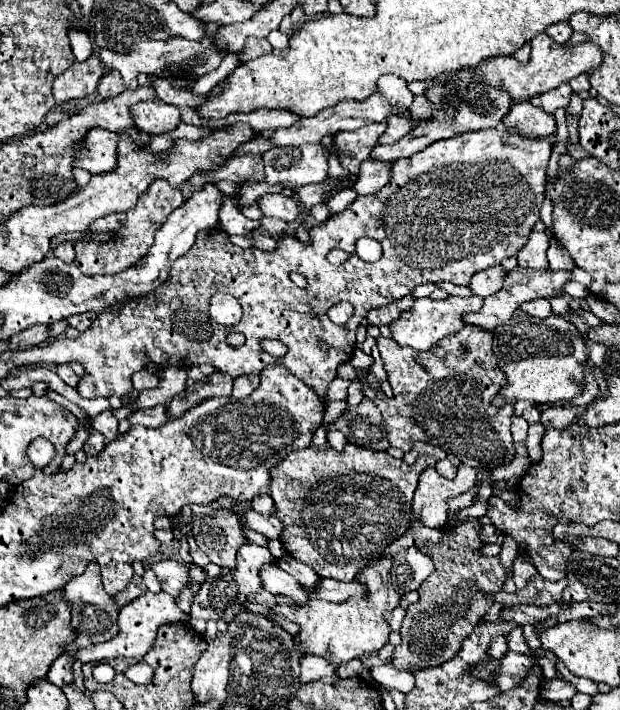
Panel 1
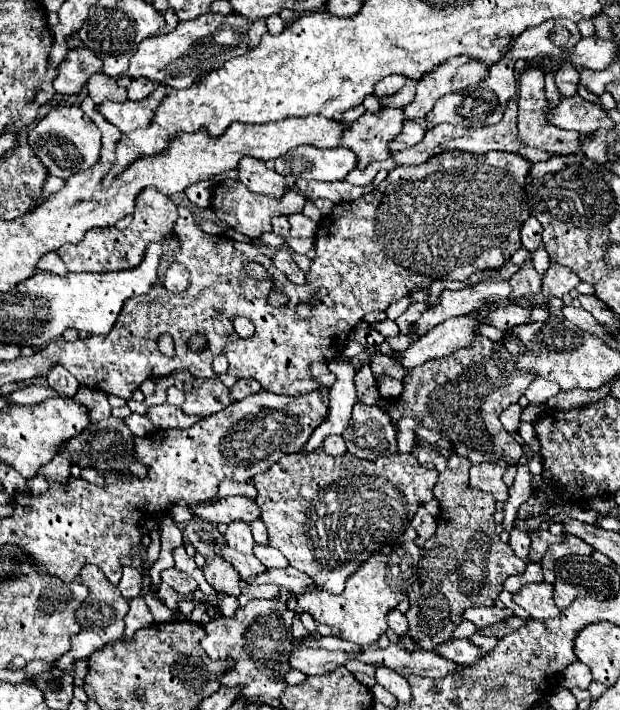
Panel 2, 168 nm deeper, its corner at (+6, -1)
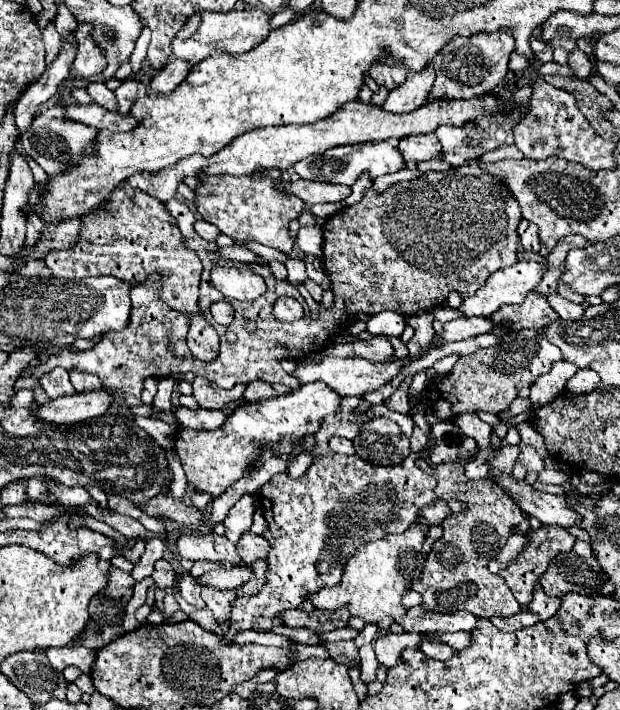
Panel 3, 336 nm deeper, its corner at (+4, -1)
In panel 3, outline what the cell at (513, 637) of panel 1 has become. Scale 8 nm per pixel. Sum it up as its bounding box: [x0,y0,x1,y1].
[436,632,472,650]

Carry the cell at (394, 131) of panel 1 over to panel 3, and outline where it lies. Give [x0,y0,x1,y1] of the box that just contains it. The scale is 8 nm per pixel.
[398,134,440,160]

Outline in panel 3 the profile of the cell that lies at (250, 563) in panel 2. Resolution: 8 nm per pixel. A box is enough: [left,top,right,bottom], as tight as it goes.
[178,532,242,566]

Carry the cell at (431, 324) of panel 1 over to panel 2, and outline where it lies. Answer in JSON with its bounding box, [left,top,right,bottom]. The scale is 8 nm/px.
[414,278,512,336]

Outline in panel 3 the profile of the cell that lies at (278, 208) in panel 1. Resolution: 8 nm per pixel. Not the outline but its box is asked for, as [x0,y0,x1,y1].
[296,226,322,256]

